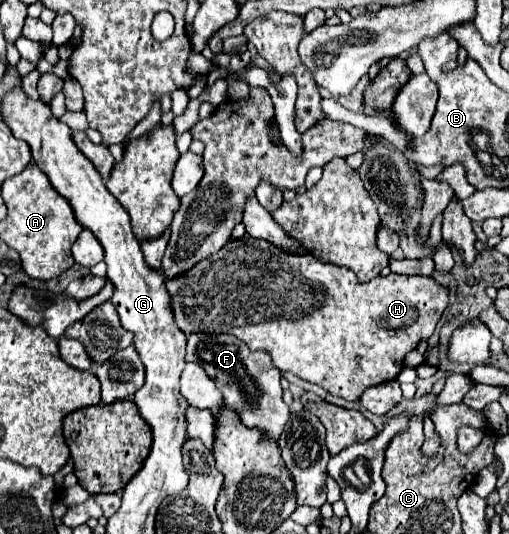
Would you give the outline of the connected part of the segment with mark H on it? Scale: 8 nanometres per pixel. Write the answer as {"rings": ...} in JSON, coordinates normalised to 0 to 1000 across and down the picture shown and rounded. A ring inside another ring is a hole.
{"rings":[[[491,440],[452,448],[424,478],[397,485],[385,500],[346,522],[326,522],[326,541],[338,560],[334,567],[346,609],[365,627],[452,624],[495,650],[495,657],[527,657],[554,699],[574,695],[578,702],[625,717],[684,751],[707,747],[707,740],[731,721],[778,710],[790,695],[794,665],[809,657],[825,635],[853,624],[884,560],[880,537],[849,519],[766,511],[762,519],[743,515],[723,530],[707,530],[680,500],[629,493],[609,474],[562,474],[534,455],[495,448]],[[699,665],[711,669],[707,684],[699,684]]]}

